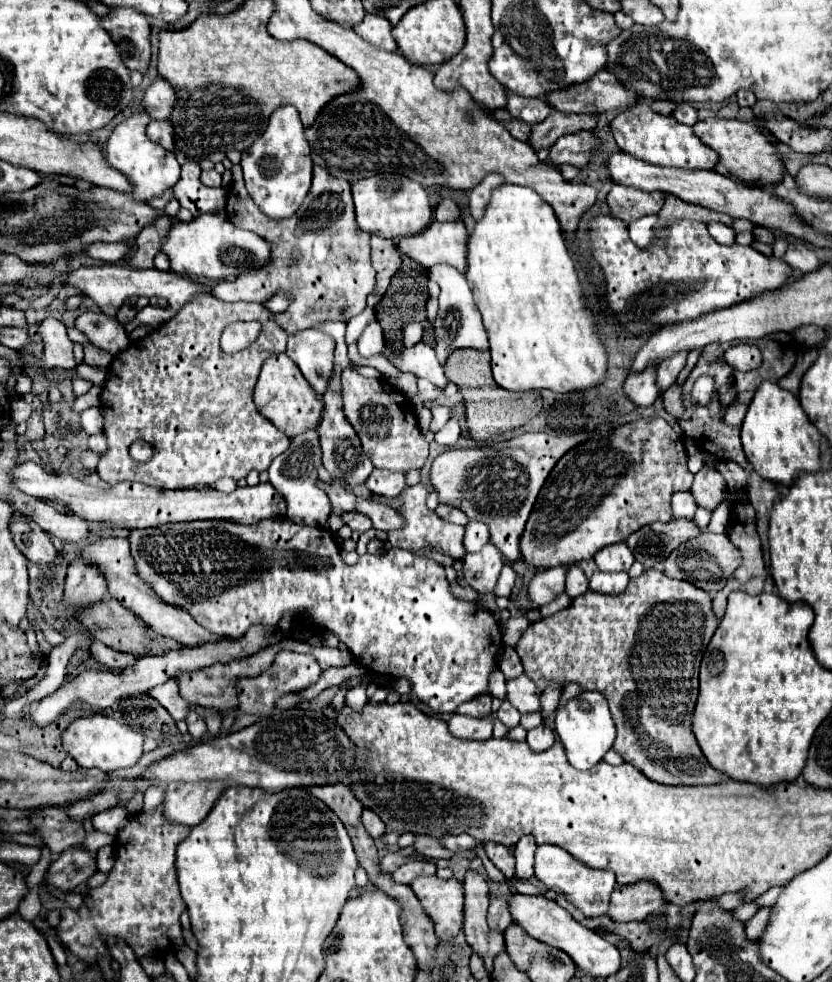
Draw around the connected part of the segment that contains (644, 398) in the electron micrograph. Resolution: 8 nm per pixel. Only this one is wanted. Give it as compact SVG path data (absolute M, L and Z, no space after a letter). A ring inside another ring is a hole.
M649 365L641 373L629 373L625 379L625 395L639 407L649 407L659 397L657 367Z

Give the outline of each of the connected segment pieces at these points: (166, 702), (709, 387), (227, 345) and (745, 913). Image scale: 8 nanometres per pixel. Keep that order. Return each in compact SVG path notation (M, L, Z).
M171 679L171 681L167 681L167 683L159 685L159 687L153 687L153 689L149 691L149 695L155 697L155 699L171 713L171 717L173 717L175 721L181 721L181 719L187 717L191 705L181 697L179 685L177 685L175 679Z
M703 375L695 381L695 387L693 387L693 401L699 403L699 405L707 405L711 401L715 393L715 383L713 383L713 377L709 375Z
M237 322L226 327L220 338L220 346L227 353L237 353L245 347L249 347L260 334L261 324L251 322L246 326L246 322Z
M754 901L745 902L741 906L732 910L735 919L741 922L746 922L751 919L751 917L753 917L757 911L758 907L755 905Z

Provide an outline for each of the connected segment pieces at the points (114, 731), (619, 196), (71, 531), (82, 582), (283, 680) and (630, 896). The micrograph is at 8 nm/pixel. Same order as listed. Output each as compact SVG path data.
M99 713L91 717L75 719L61 733L61 741L63 741L65 751L85 769L91 769L91 767L97 767L101 771L125 769L125 767L133 767L143 755L143 735L131 731L127 725L115 721L113 717L99 715Z
M615 183L607 193L607 205L611 215L621 219L625 225L645 217L657 215L665 203L663 193L659 191L643 191L637 187L627 187Z
M19 489L9 491L5 501L11 505L13 511L19 511L19 513L27 515L43 531L47 531L55 537L61 537L63 541L83 541L89 533L87 521L79 519L73 513L63 515L63 513L55 511L51 505L47 505L45 501L35 499L31 495L23 495Z
M75 559L75 563L69 563L63 589L63 607L67 611L87 607L87 603L97 603L105 597L107 581L97 565L91 565L85 559Z
M279 651L275 663L257 677L241 679L237 685L239 695L239 711L241 713L263 713L269 715L275 709L275 701L287 693L295 693L305 689L307 685L315 683L321 675L321 667L317 659L309 653L295 653L295 651Z
M639 881L635 885L615 887L607 917L615 923L645 921L649 913L659 911L663 905L663 893L655 887L655 883Z

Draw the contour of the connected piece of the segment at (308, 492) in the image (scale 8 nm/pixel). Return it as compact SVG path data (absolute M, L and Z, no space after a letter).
M317 429L305 431L299 437L291 439L291 445L285 453L281 453L271 467L267 469L271 485L285 495L287 499L287 519L291 519L297 525L313 525L323 527L327 523L327 517L331 513L329 497L315 485L317 479L317 467L321 465L321 451L319 451L319 435Z

